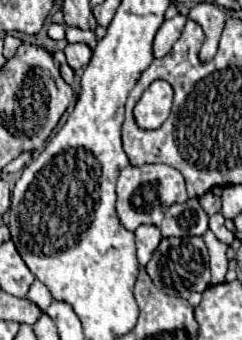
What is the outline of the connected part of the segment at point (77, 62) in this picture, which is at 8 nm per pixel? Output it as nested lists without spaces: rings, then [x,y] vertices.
[[[84,43],[68,45],[68,47],[64,49],[64,53],[66,53],[66,61],[68,61],[68,65],[70,65],[74,71],[86,67],[88,61],[90,61],[90,57],[92,57],[92,49],[90,49],[88,45],[84,45]]]

